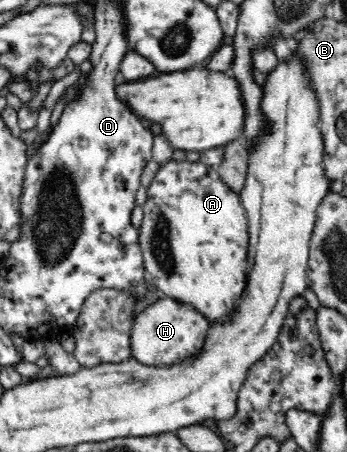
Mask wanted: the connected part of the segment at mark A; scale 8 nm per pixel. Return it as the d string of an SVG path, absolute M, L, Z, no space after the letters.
M169 159L166 163L160 165L156 176L147 189L147 194L147 202L143 205L145 218L143 218L143 223L139 229L139 241L141 241L140 244L141 251L143 251L145 270L151 275L153 285L157 287L157 291L161 291L166 297L185 305L191 305L193 309L207 317L207 321L209 321L210 325L213 323L230 323L230 318L238 309L242 294L247 290L247 274L249 274L247 257L249 246L248 221L240 196L227 183L221 180L216 168L203 165L199 160L196 162L189 162L187 159L180 162Z

